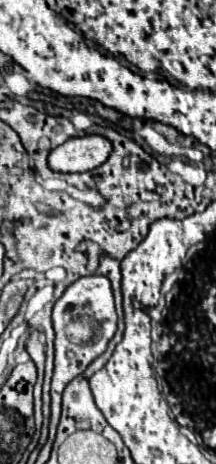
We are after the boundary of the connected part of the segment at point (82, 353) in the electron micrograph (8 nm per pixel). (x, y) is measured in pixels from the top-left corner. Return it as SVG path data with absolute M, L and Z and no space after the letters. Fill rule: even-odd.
M106 275L80 277L56 301L52 321L54 321L54 331L56 331L56 341L54 341L56 367L54 367L50 393L52 393L54 409L60 409L60 399L62 399L66 385L74 377L82 375L86 371L86 367L106 351L108 341L116 333L118 315L116 315L116 307L114 307L114 293L112 293L110 279ZM86 333L88 333L88 337L86 337Z

